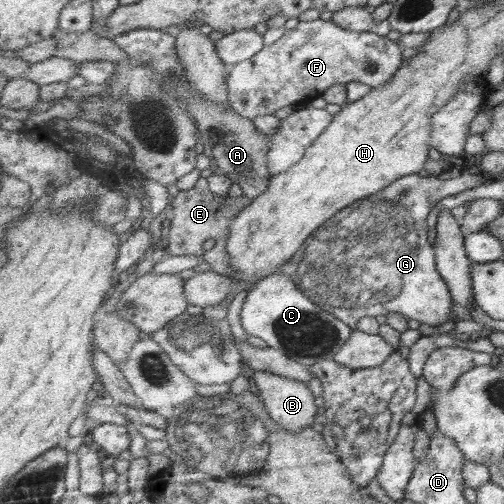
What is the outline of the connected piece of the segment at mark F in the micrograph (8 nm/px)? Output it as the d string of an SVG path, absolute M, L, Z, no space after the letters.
M319 18L301 21L294 29L287 29L275 44L264 45L262 51L253 58L231 66L232 71L228 76L228 100L234 112L255 121L257 116L274 115L277 110L287 106L304 105L312 98L321 97L328 88L339 83L363 82L372 88L377 88L387 85L395 77L397 70L405 61L401 51L399 43L385 36L379 36L375 32L345 30L332 20Z

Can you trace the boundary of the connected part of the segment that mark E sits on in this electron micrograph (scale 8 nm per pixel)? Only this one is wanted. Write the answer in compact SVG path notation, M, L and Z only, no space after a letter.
M200 178L190 190L179 191L173 198L172 208L174 217L169 231L169 254L179 256L199 256L210 268L229 278L234 276L234 270L229 263L227 244L230 237L230 228L238 214L245 210L253 200L248 196L231 197L215 195L209 192L207 178Z

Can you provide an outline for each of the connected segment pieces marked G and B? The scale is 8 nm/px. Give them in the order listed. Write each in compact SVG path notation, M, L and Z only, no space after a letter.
M465 171L458 178L449 180L439 180L427 174L401 178L383 191L362 198L344 208L321 225L301 250L282 266L281 272L289 275L314 303L337 315L337 318L348 323L353 330L358 329L357 325L362 318L386 315L393 311L403 314L405 318L431 326L447 324L453 318L451 312L454 300L448 282L445 282L437 268L434 244L427 238L429 232L426 225L427 216L439 200L475 189L483 184L480 173L468 174Z
M253 371L250 376L273 420L289 432L300 433L305 427L310 427L315 422L317 404L315 404L313 392L307 388L306 383L269 371Z

